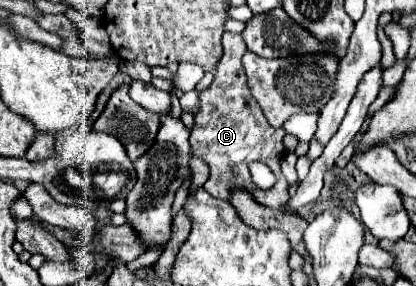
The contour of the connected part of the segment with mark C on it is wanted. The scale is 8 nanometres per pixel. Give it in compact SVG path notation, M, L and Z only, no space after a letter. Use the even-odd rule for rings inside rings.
M224 32L222 36L222 48L224 54L218 62L218 72L214 76L214 82L200 92L200 106L198 112L194 114L194 128L190 134L190 146L192 146L192 156L202 158L208 168L210 176L204 188L216 196L216 198L230 198L230 188L244 186L250 194L254 194L260 204L266 204L270 208L284 208L288 204L288 182L280 174L280 160L286 154L286 148L282 144L284 130L272 130L268 120L264 118L258 102L254 100L248 78L242 66L242 56L246 54L246 46L240 34ZM250 162L262 162L266 164L278 182L262 190L252 182L250 176Z

